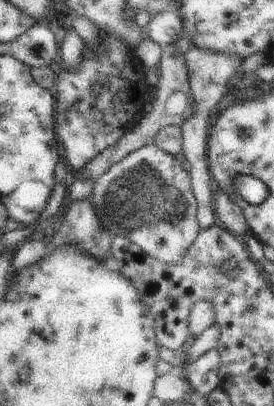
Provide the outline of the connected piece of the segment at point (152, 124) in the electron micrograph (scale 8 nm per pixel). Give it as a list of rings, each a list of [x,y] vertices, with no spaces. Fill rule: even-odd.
[[[171,44],[164,49],[161,67],[161,80],[157,86],[157,98],[153,101],[154,109],[144,118],[144,120],[129,132],[123,140],[111,146],[110,150],[105,150],[87,169],[78,172],[76,177],[85,180],[95,180],[99,183],[101,178],[111,172],[111,168],[119,162],[123,162],[129,154],[154,144],[159,132],[170,125],[185,125],[189,118],[195,116],[195,96],[193,96],[192,83],[190,82],[189,60],[187,53],[181,53],[175,44]]]

